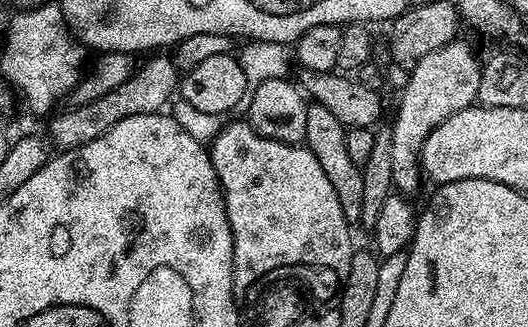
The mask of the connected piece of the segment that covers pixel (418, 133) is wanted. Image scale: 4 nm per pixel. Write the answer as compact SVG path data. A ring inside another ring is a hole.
M464 39L453 40L445 47L432 54L427 54L423 61L416 64L408 73L409 80L403 90L399 108L393 122L393 128L390 127L389 133L391 142L391 172L394 187L404 195L411 196L423 181L423 173L420 167L420 152L423 142L430 136L431 130L435 126L441 125L450 116L467 107L467 102L477 100L479 86L483 75L483 64L473 53L473 48L469 44L464 44Z

